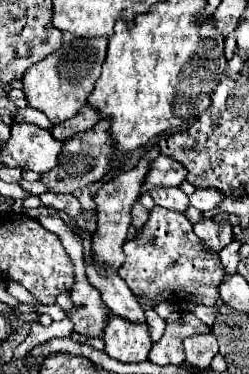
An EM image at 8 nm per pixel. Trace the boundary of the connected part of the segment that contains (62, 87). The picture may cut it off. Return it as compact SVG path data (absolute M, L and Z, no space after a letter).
M81 39L77 41L77 45L71 43L61 45L59 51L51 53L41 63L29 67L23 75L23 93L27 105L45 113L53 125L73 117L85 105L89 93L95 87L95 81L101 75L105 51L107 51L107 39Z

